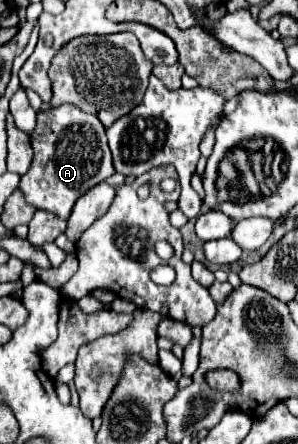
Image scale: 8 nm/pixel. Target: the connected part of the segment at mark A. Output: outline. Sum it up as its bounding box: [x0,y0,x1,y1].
[18,105,114,219]

